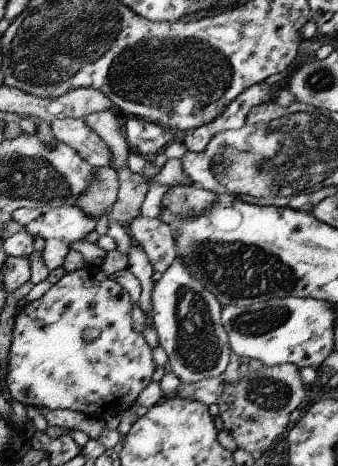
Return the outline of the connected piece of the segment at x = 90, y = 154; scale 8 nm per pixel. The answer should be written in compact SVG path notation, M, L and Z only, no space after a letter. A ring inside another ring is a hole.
M57 119L50 126L55 138L72 146L90 166L102 168L111 165L113 157L110 148L94 130L88 129L82 119Z

